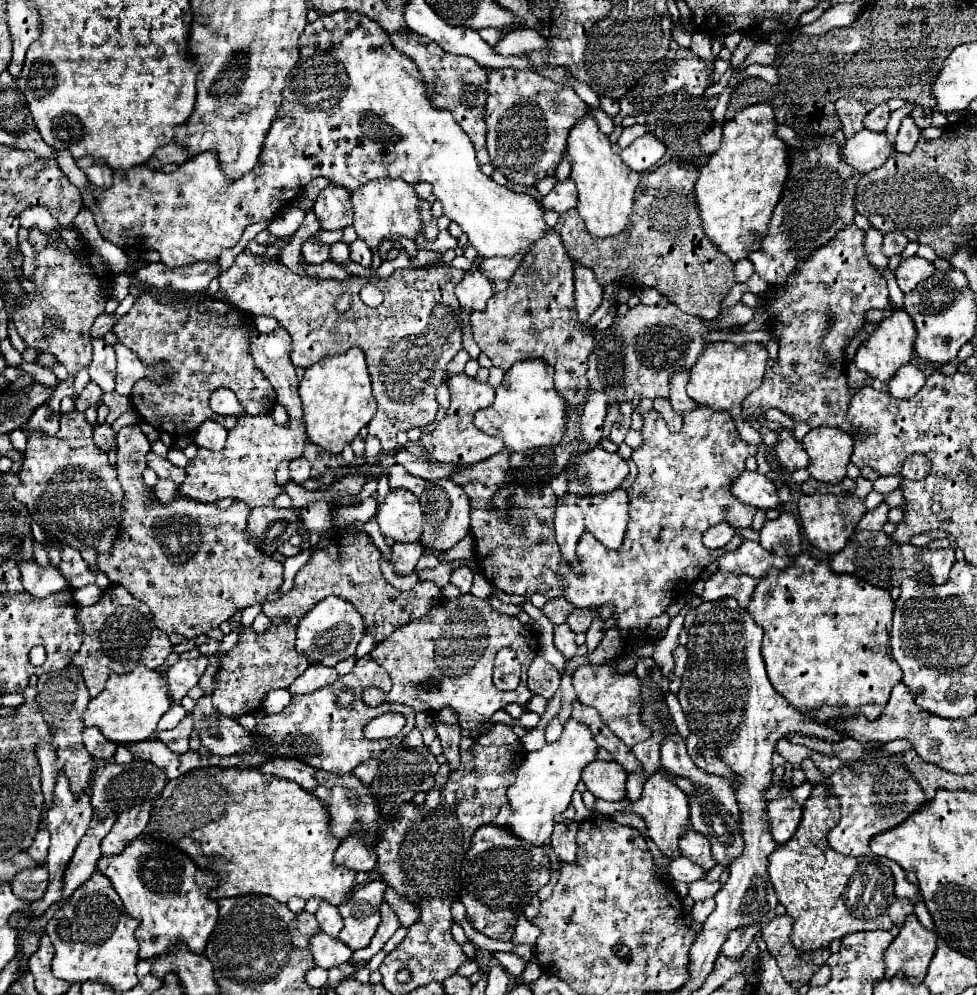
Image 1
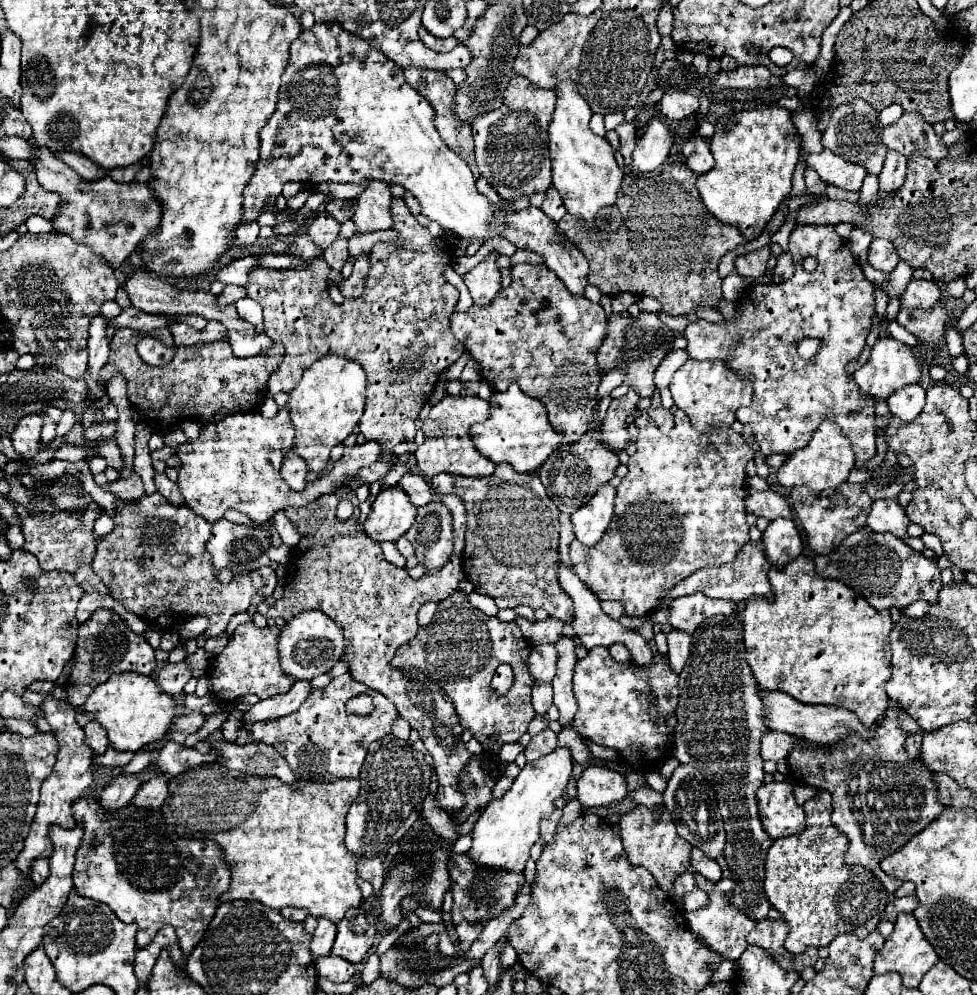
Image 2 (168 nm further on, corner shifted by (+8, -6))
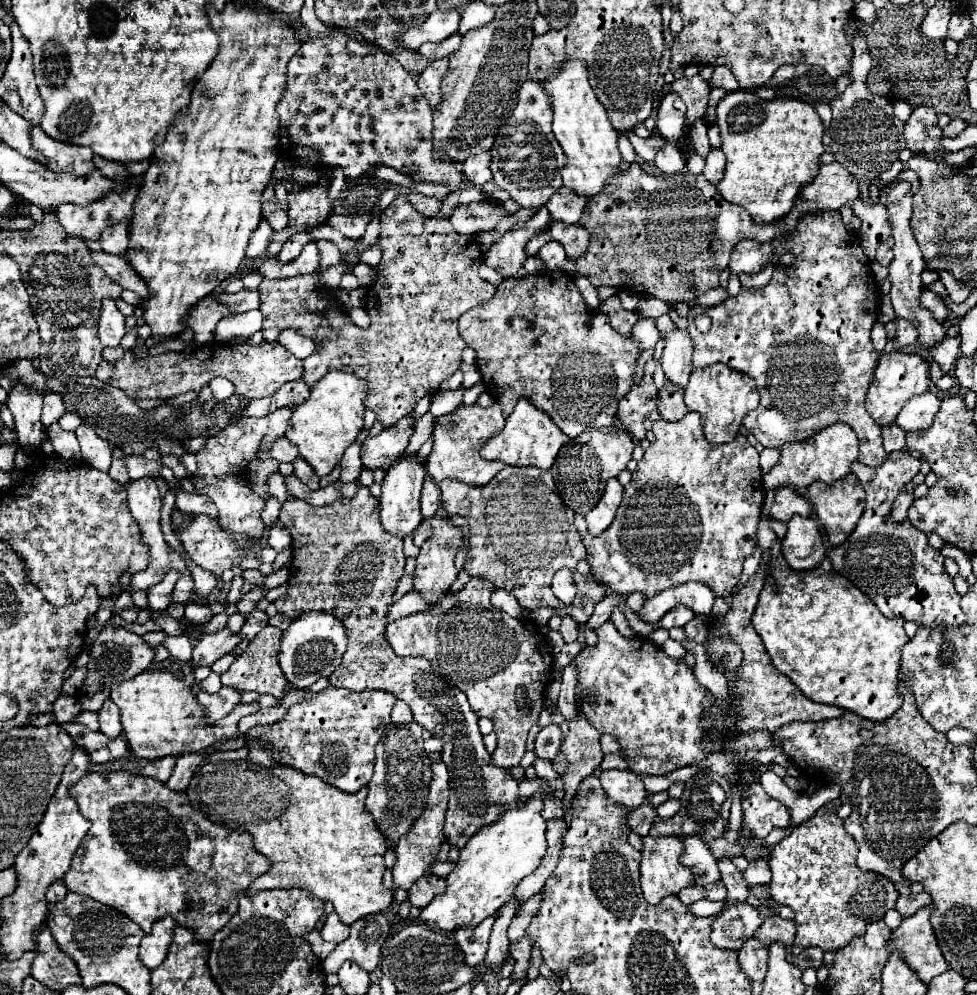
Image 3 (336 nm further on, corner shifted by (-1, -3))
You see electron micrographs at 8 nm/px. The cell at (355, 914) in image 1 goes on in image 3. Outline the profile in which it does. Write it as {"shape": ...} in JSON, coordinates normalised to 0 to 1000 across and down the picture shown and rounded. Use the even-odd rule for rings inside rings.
{"shape":[[[377,919],[358,931],[358,941],[348,947],[342,957],[330,967],[334,977],[346,977],[350,967],[362,965],[368,973],[381,977],[389,965],[389,953],[399,937],[399,929],[393,919]]]}

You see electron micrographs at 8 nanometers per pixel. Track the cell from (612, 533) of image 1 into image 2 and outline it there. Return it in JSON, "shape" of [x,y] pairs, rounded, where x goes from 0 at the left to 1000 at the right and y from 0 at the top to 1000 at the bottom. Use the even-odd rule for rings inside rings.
{"shape":[[[619,485],[617,489],[611,491],[611,495],[601,508],[597,508],[584,518],[589,540],[595,546],[607,548],[617,540],[627,518],[627,504],[629,504],[629,489]]]}

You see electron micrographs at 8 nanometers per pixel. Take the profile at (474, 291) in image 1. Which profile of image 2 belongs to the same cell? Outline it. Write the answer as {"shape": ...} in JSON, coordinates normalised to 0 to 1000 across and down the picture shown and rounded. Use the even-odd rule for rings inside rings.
{"shape":[[[509,252],[498,256],[482,274],[478,274],[476,286],[486,307],[498,307],[513,290],[513,272],[509,268]]]}

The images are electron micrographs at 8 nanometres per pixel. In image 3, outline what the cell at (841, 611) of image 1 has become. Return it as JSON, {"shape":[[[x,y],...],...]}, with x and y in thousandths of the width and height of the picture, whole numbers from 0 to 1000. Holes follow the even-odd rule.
{"shape":[[[800,559],[790,563],[790,583],[782,587],[770,619],[770,629],[780,641],[790,667],[805,677],[825,702],[860,710],[893,726],[909,724],[923,708],[919,699],[921,653],[931,643],[923,627],[925,623],[921,621],[907,621],[884,595],[854,575],[847,561],[843,561],[839,569],[823,575],[807,571]]]}

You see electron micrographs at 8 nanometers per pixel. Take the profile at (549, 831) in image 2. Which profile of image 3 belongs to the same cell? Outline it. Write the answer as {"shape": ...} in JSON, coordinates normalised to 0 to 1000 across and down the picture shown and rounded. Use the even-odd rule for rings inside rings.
{"shape":[[[563,802],[559,808],[557,808],[557,822],[561,824],[567,824],[567,822],[575,822],[577,820],[577,814],[575,814],[575,806],[569,804],[569,802]]]}

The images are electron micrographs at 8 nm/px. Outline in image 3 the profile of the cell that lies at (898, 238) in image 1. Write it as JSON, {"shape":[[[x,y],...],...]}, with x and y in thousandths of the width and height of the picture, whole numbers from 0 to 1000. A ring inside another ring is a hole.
{"shape":[[[913,239],[905,241],[901,247],[899,247],[899,253],[897,253],[897,261],[903,265],[903,267],[911,267],[913,263]]]}

